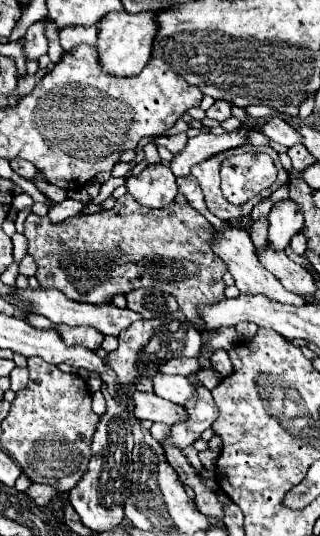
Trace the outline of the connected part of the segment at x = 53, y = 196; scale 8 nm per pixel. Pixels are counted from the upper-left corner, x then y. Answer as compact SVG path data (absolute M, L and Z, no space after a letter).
M41 173L35 177L35 185L37 185L51 201L55 201L55 203L61 203L61 201L67 199L67 191L63 191L63 189L51 185L49 181L45 181L45 177L41 177Z

